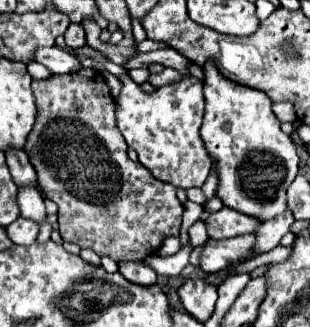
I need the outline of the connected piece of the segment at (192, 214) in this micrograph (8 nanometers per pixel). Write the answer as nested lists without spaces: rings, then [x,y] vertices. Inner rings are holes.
[[[187,201],[184,204],[184,212],[182,216],[182,225],[180,230],[181,248],[187,245],[189,241],[188,230],[198,220],[200,214],[203,212],[203,207],[192,201]]]

